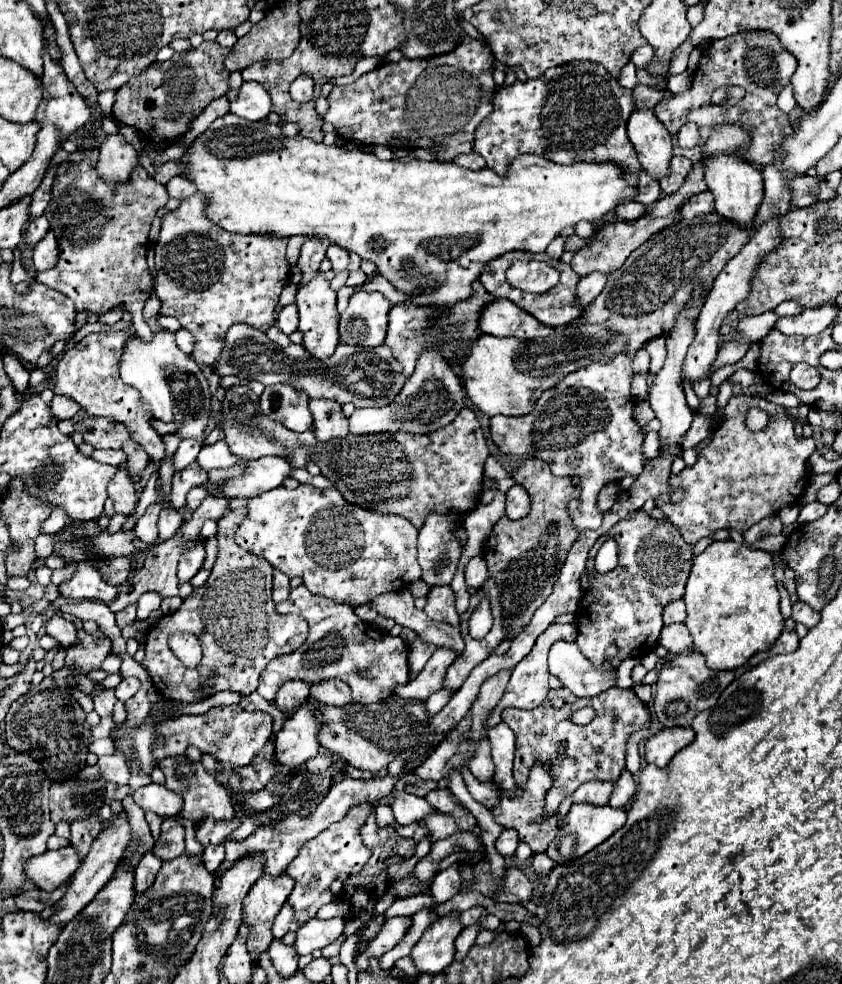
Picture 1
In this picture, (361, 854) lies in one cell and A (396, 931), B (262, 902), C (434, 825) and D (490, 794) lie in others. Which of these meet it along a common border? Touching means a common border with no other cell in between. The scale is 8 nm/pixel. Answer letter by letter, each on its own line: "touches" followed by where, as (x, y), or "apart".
A: apart
B: touches (284, 902)
C: apart
D: apart

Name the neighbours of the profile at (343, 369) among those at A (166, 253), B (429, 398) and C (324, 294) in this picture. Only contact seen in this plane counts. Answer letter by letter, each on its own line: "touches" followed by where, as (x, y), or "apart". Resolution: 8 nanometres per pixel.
A: touches (227, 333)
B: touches (388, 404)
C: touches (315, 357)

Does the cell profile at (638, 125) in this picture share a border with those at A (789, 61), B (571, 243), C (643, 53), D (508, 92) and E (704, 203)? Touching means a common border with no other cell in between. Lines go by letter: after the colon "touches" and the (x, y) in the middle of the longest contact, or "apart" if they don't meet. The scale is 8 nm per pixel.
A: touches (666, 129)
B: apart
C: apart
D: touches (630, 141)
E: apart

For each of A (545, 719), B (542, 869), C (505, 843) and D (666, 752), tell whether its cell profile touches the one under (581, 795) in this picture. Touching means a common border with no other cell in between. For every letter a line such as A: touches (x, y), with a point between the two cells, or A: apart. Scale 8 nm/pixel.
A: touches (592, 780)
B: apart
C: apart
D: apart

